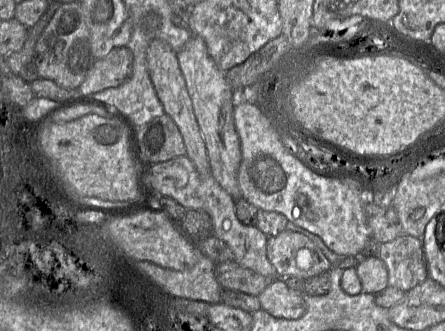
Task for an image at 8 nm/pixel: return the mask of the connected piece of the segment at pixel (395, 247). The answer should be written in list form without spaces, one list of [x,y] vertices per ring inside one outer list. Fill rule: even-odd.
[[[406,234],[379,245],[378,257],[388,271],[388,285],[408,292],[428,278],[422,242]]]

